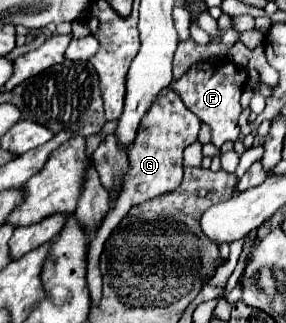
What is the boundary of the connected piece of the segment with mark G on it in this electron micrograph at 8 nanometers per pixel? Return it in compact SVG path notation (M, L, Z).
M165 89L157 95L157 99L151 103L149 111L141 119L137 139L133 143L133 149L129 149L129 171L123 179L123 191L119 199L111 205L109 213L101 221L95 239L89 247L89 267L87 267L87 285L92 304L96 304L101 298L102 275L99 273L99 255L103 251L105 239L111 235L111 231L119 225L119 221L127 215L127 211L143 201L149 201L153 197L159 197L163 193L169 193L181 185L183 179L183 149L197 141L201 121L181 103L179 95L171 89Z

